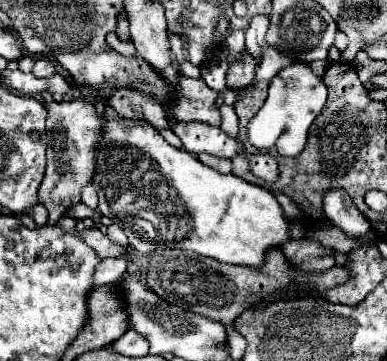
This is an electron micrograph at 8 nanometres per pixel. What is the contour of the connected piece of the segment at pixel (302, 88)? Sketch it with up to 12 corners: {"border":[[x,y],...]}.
{"border":[[309,64],[269,82],[247,134],[257,150],[297,156],[327,100]]}

